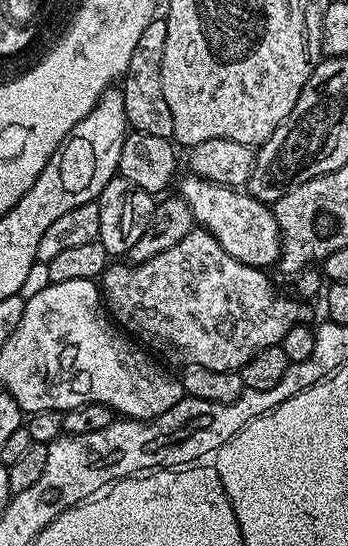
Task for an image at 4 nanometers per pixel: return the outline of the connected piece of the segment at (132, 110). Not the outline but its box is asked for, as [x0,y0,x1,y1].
[122,20,174,139]

